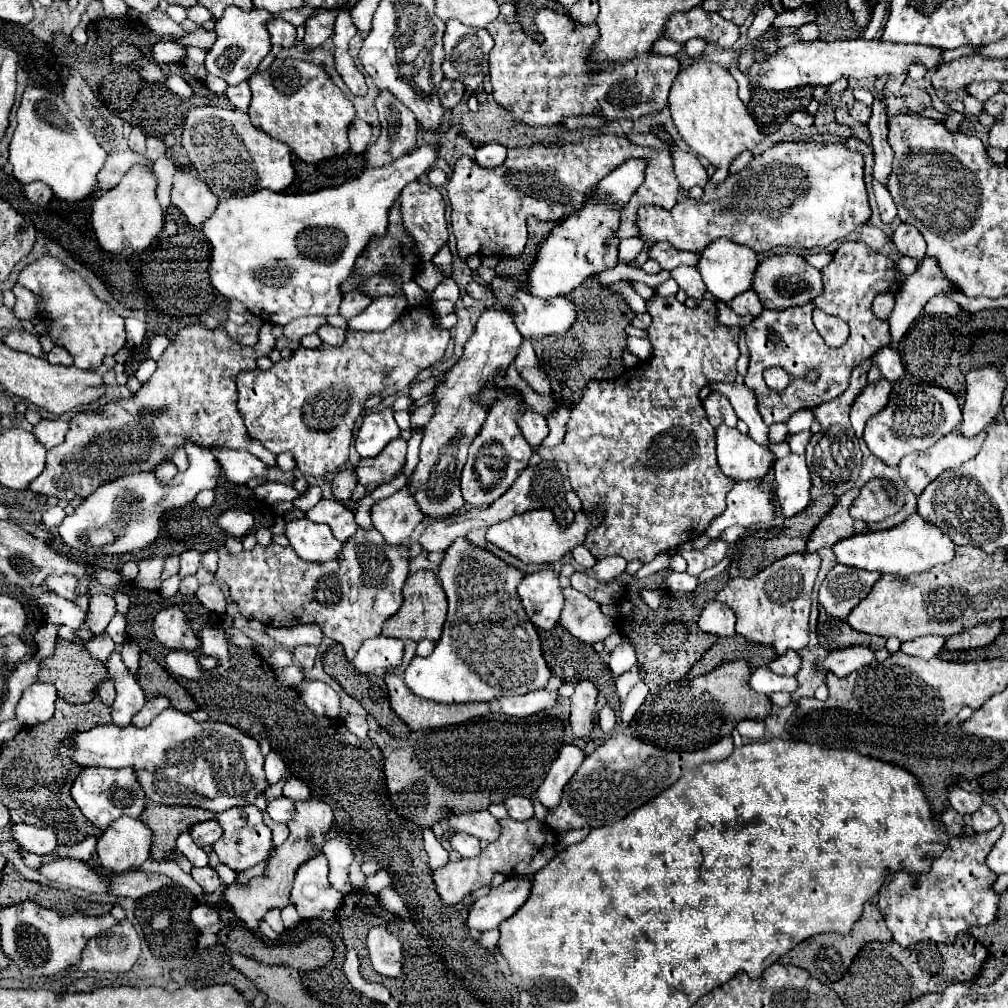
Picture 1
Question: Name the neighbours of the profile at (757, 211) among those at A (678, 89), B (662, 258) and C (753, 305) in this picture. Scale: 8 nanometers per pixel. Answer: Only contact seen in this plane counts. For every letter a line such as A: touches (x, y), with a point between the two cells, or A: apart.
A: touches (718, 182)
B: touches (676, 247)
C: apart

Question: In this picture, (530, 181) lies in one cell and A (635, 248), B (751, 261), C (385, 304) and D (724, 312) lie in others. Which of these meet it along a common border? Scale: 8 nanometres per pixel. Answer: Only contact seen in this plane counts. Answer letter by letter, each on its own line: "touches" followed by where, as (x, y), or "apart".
A: touches (633, 236)
B: apart
C: apart
D: apart

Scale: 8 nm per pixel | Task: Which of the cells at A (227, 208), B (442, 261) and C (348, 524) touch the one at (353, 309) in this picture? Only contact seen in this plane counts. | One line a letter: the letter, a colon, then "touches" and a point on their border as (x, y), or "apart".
A: touches (340, 305)
B: apart
C: apart

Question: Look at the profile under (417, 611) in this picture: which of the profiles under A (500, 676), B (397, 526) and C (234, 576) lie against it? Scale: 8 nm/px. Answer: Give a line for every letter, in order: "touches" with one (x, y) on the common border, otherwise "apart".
A: touches (446, 607)
B: apart
C: touches (401, 604)

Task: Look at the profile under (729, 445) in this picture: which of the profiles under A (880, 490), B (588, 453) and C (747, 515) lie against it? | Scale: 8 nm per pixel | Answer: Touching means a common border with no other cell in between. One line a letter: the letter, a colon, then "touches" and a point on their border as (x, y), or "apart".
A: apart
B: touches (717, 460)
C: touches (754, 479)

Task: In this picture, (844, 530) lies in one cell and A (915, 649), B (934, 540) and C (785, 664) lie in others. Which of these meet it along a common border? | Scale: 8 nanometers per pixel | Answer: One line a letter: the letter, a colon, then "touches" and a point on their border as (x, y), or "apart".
A: apart
B: touches (849, 537)
C: apart

